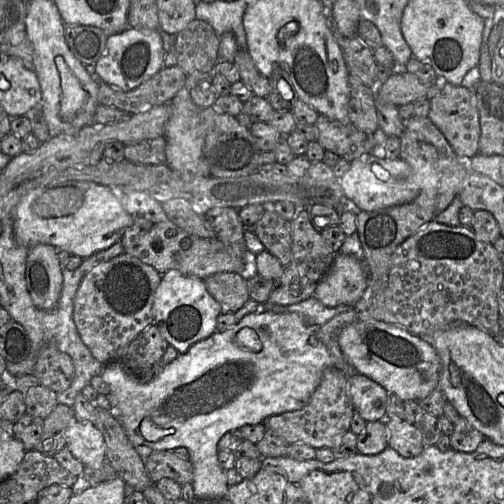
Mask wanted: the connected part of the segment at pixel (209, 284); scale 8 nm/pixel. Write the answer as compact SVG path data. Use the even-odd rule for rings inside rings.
M215 273L204 282L208 292L220 304L222 313L235 313L250 299L247 281L239 273Z

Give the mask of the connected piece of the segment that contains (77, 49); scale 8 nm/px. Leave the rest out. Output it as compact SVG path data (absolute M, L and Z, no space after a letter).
M64 23L64 37L73 55L86 66L102 57L108 35L95 26Z

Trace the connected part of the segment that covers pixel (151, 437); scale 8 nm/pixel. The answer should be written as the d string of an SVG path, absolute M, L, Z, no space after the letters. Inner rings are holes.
M259 310L245 315L239 322L223 332L215 332L209 338L195 343L186 353L179 354L178 357L165 365L162 371L150 381L140 381L139 378L131 373L120 360L111 361L105 364L101 373L103 380L108 384L110 393L109 401L112 410L117 417L125 433L134 447L145 445L153 451L174 450L177 447L186 447L190 450L190 461L194 468L192 486L195 498L198 499L217 499L227 498L228 484L226 470L224 470L218 460L218 442L220 438L230 430L240 429L247 424L258 424L267 418L287 411L298 410L304 407L309 401L313 391L317 387L323 371L331 366L331 355L326 346L317 338L316 328L321 326L311 326L297 313L273 313Z

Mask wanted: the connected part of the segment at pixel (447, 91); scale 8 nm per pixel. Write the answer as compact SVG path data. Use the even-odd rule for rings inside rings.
M442 82L440 92L430 100L428 117L443 133L459 158L467 161L479 152L481 128L474 90Z

